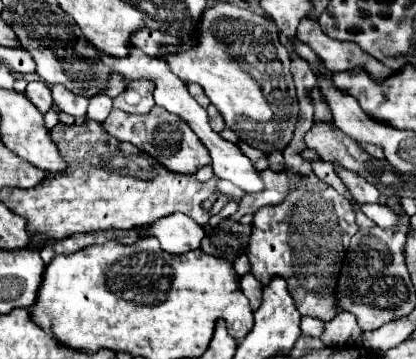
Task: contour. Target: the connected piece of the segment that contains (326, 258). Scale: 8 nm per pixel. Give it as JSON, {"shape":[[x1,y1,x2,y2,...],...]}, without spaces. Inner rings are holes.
{"shape":[[294,50,292,58,292,76,298,90,300,100,300,116,296,122,294,137,284,150,284,160,290,172,306,176,306,180,298,180,298,188,290,188,286,200,276,206,264,206,254,214,254,232,250,238,248,258,252,264,252,274,264,286,270,284,274,276,280,276,288,282,290,296,302,316,314,316,320,320,332,320,340,308,334,300,334,288,338,286,338,272,350,244,350,238,358,232,356,216,352,204,338,194,332,186,322,182,310,170,310,162,302,160,302,150,306,148,304,136,314,123,314,108,308,100,308,90,316,84,316,76,310,70,310,64,300,58]]}

